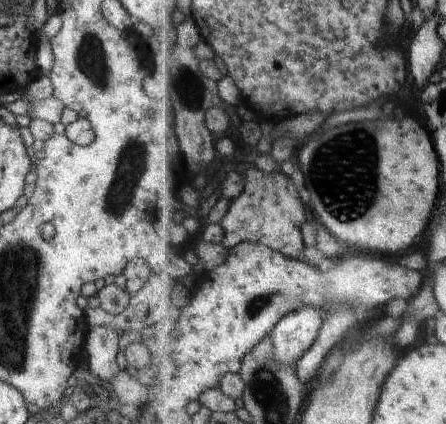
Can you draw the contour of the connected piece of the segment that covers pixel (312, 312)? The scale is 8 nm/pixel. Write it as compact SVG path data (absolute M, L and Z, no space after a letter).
M316 306L299 308L277 324L272 334L277 356L296 366L314 346L324 326L322 310Z

